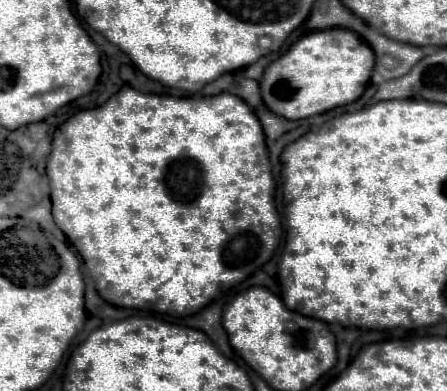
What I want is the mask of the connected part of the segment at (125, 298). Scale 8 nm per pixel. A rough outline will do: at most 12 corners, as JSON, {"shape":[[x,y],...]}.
{"shape":[[123,88],[53,134],[103,300],[189,316],[285,249],[233,94]]}

